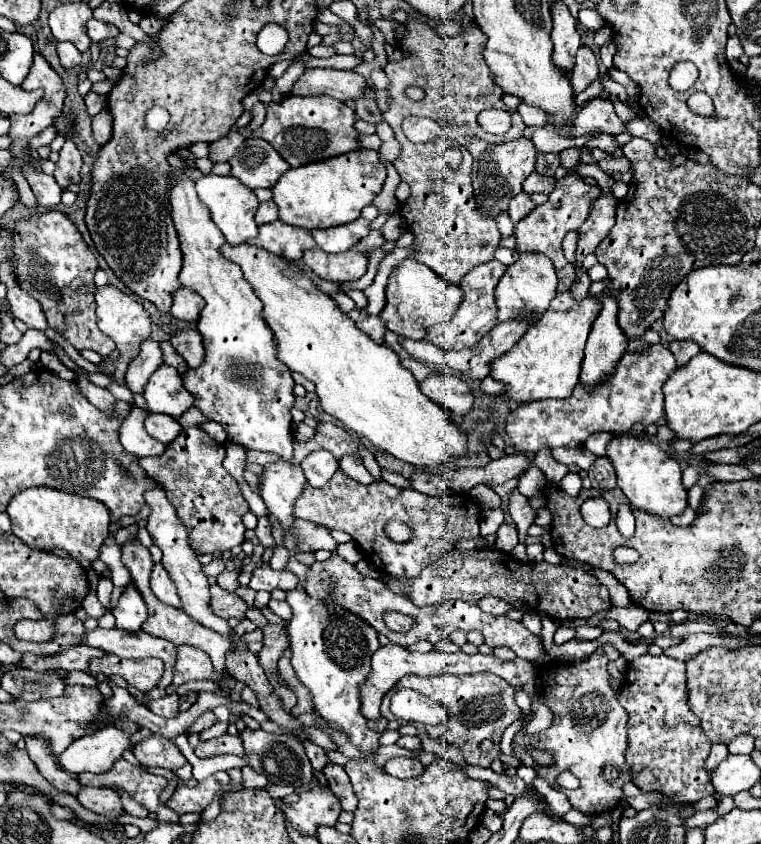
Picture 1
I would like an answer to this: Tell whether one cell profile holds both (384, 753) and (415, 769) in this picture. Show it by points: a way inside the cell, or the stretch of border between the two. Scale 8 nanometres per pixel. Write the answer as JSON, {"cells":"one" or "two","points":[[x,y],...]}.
{"cells":"two","points":[[383,768],[384,765],[386,765],[386,763],[390,759],[393,759],[394,757],[410,757],[411,759],[419,759]]}

